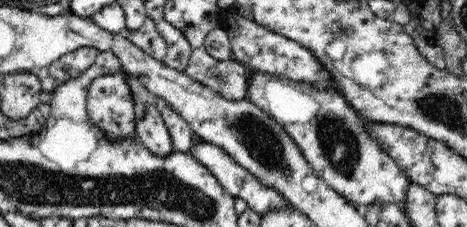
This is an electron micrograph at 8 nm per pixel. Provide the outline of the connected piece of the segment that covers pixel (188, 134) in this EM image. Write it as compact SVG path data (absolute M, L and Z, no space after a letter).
M157 98L156 107L164 120L164 124L166 124L166 128L168 128L170 138L172 138L172 151L187 153L188 149L192 147L192 143L197 141L195 133L165 99Z

